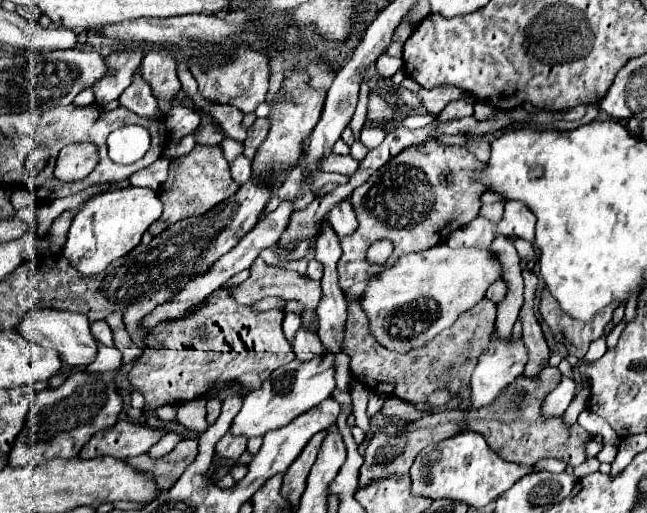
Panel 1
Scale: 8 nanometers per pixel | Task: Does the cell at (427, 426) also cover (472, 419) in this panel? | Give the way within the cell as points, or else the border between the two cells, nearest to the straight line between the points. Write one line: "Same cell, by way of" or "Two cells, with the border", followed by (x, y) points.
Same cell, by way of (449, 415)

